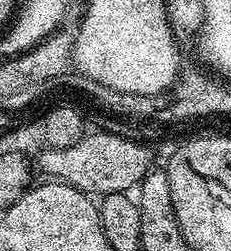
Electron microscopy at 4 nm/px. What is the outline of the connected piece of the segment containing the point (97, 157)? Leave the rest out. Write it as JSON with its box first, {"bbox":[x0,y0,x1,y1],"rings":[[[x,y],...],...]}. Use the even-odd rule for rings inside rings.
{"bbox":[36,133,153,196],"rings":[[[86,133],[70,148],[51,149],[36,157],[36,169],[46,177],[66,182],[91,196],[128,193],[153,168],[153,154],[143,144],[111,134]]]}

